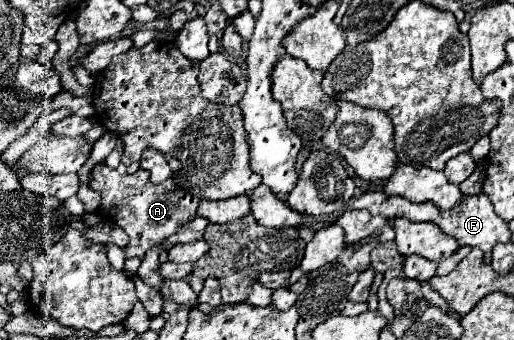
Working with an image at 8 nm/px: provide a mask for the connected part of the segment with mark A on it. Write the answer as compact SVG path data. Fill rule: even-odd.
M106 162L96 164L90 172L88 186L100 194L100 212L128 234L128 244L124 248L126 258L136 256L142 260L146 250L160 246L168 236L178 232L180 226L198 216L196 208L200 198L180 190L172 178L162 184L152 184L148 178L150 176L146 170L120 174L118 170L106 166Z

